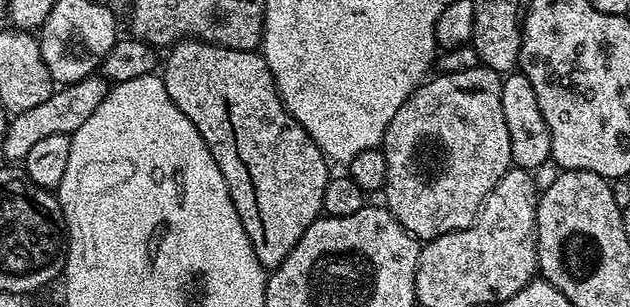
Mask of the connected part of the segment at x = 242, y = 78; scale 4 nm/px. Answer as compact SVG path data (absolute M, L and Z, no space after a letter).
M181 39L168 53L169 58L163 61L167 95L171 95L175 107L191 119L207 143L225 182L230 187L235 186L238 194L249 191L249 201L242 200L239 205L245 230L249 233L259 263L272 271L285 262L286 255L293 250L295 243L299 243L303 231L307 231L307 227L322 216L323 191L331 176L327 158L307 135L305 128L285 110L281 94L277 92L277 85L260 52L229 49L226 45L212 45L210 41L200 39Z

